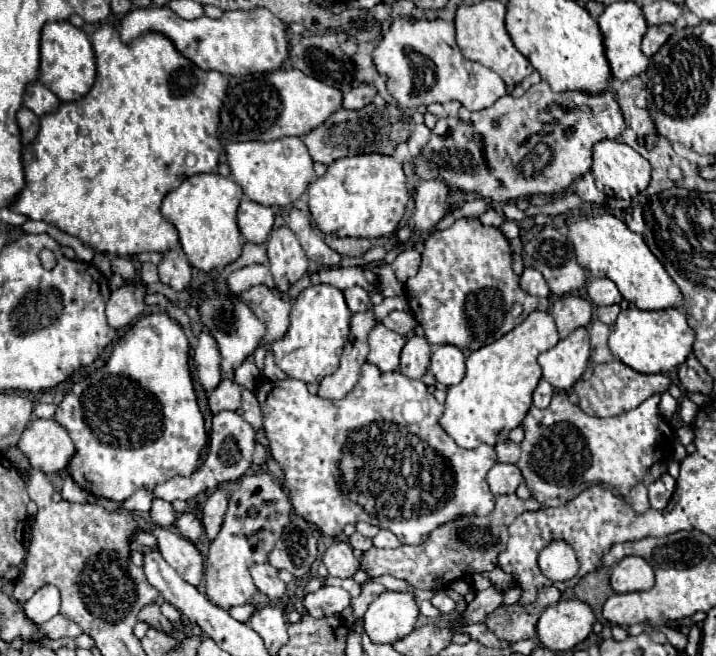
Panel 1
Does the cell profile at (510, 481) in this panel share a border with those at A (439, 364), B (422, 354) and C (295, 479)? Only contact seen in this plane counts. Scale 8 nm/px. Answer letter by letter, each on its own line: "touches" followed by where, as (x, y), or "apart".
A: apart
B: apart
C: touches (488, 482)

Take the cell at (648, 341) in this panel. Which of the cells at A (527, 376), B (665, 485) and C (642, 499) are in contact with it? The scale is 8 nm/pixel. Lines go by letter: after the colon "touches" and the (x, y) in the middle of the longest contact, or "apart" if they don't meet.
A: apart
B: apart
C: apart

